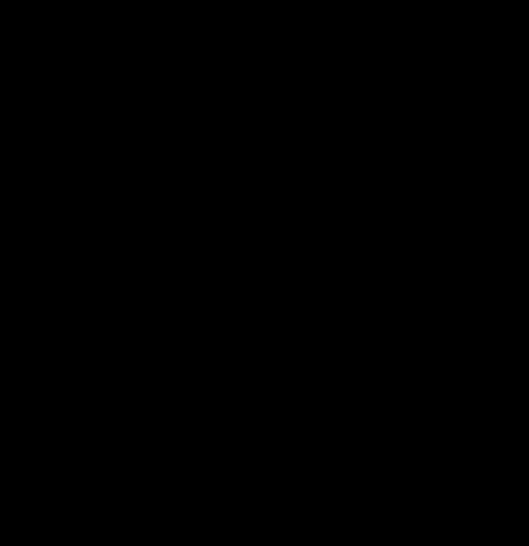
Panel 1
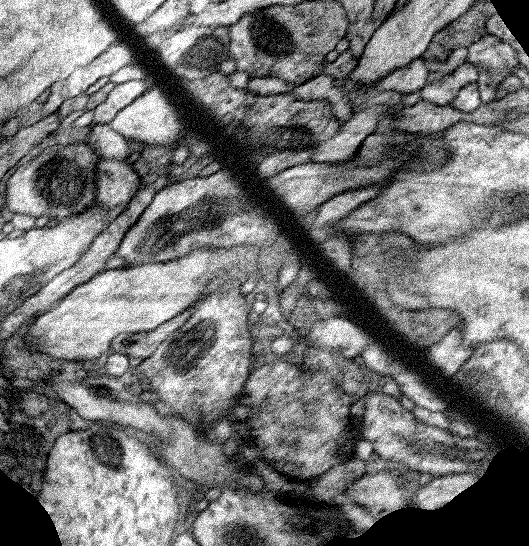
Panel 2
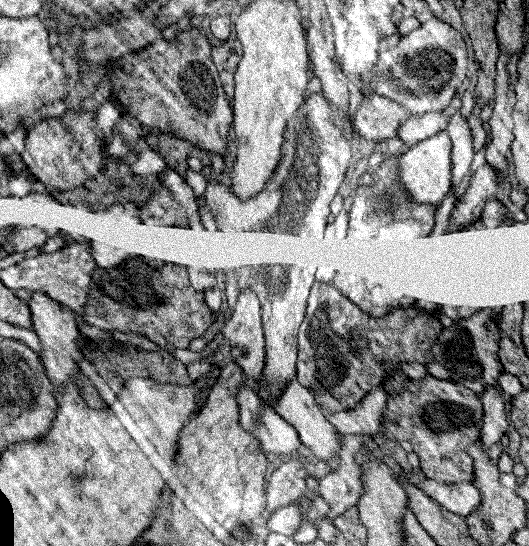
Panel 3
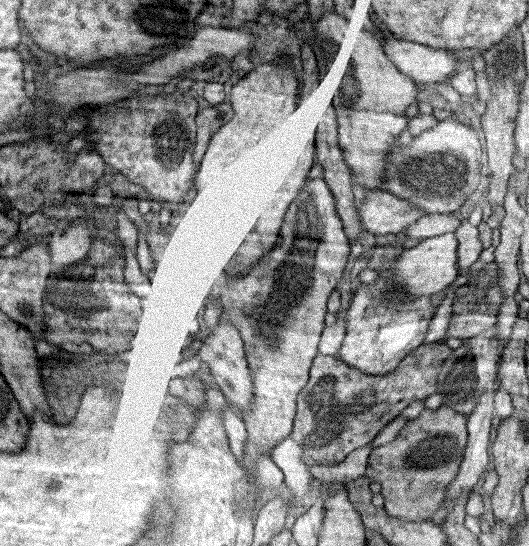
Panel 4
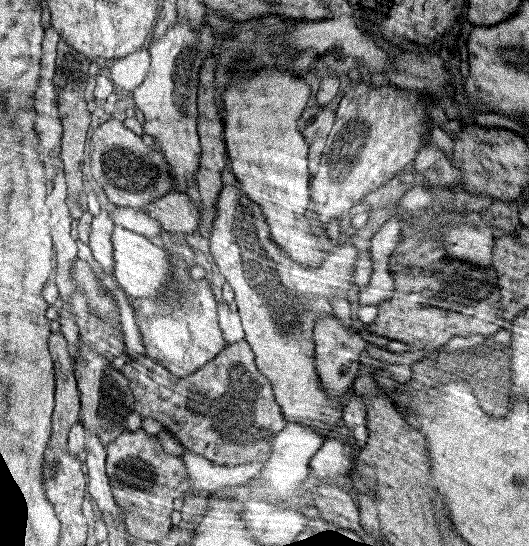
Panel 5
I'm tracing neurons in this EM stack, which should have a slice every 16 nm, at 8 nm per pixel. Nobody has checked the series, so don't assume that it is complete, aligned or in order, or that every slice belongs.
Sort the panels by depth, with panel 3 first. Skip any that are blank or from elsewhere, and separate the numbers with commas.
3, 5, 4, 2

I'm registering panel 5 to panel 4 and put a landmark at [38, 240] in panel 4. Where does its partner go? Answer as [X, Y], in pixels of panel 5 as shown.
[502, 231]

